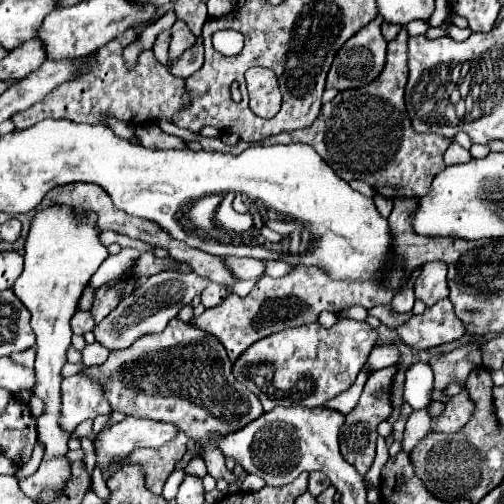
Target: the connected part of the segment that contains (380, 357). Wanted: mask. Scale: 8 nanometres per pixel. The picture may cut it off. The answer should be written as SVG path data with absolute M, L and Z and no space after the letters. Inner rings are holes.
M385 342L385 344L377 344L371 354L369 354L369 364L373 370L377 368L387 368L387 366L393 366L399 362L399 356L401 352L397 350L395 344L391 342Z

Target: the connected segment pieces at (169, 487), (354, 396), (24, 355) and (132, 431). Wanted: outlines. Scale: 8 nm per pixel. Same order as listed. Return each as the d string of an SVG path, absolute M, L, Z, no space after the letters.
M175 470L175 472L167 478L165 488L163 488L163 492L161 492L161 496L163 496L167 502L177 496L177 490L179 490L179 484L183 482L183 478L185 478L185 472L183 472L183 470L181 470L181 472Z
M365 364L365 366L361 368L361 372L359 372L357 380L351 384L351 388L349 388L349 390L345 390L343 394L339 394L339 396L331 398L331 400L325 404L325 408L337 410L337 412L341 412L341 414L351 412L351 410L355 408L355 404L357 404L359 396L361 396L361 390L363 390L363 386L365 386L365 382L367 382L369 374L371 374L371 368Z
M29 348L25 352L17 352L11 356L17 364L23 364L23 366L31 366L33 368L33 362L35 362L35 348Z
M127 416L123 422L113 424L101 430L95 436L95 450L97 462L95 466L103 472L115 460L127 458L135 448L159 448L165 442L173 440L177 434L177 426L165 422L149 422L143 418Z

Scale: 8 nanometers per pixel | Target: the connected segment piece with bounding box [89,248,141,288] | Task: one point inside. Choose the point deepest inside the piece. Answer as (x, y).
(114, 267)

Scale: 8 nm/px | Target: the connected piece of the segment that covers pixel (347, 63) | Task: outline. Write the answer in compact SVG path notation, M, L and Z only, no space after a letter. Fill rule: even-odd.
M377 16L373 22L363 26L363 30L359 30L353 38L349 38L343 44L343 48L337 52L337 58L333 60L333 66L327 74L327 88L337 88L337 90L357 88L357 86L365 86L365 84L373 82L373 78L377 78L377 74L385 66L385 50L387 50L387 42L381 34L381 22L383 22L383 18Z

